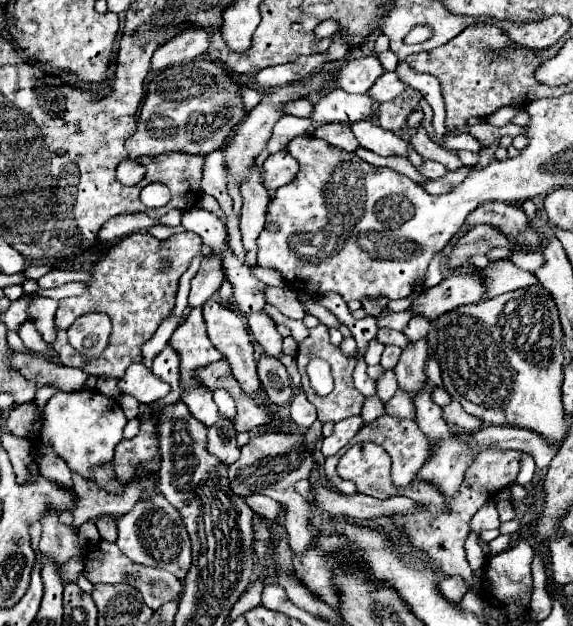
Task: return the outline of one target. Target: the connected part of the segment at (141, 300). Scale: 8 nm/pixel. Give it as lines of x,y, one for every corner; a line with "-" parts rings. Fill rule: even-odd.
185,232
175,234
165,242
157,242
149,234
131,234
119,244
115,244
97,266
97,278
89,282
89,290
77,298
64,298
59,301
55,314
55,330
57,338
53,342
53,350
59,356
59,362
65,366
79,366
87,374
93,376
115,376
121,378
131,362
141,360
141,346
147,342
159,322
171,314
175,306
177,282
181,274
189,268
195,256
201,256
201,238
197,234
-
163,258
171,258
171,270
159,272
159,262
-
103,312
113,322
113,336
109,338
109,348
93,362
87,362
79,352
75,352
67,342
67,328
83,314

